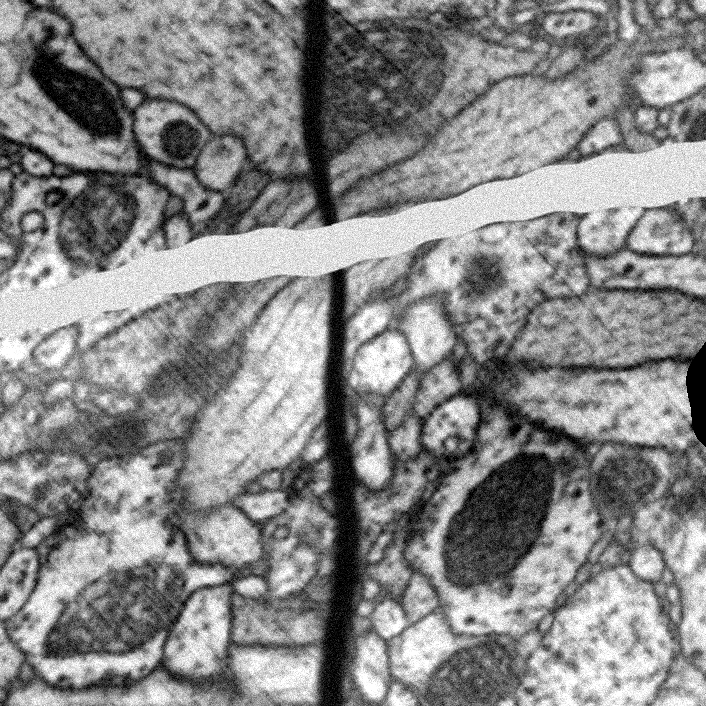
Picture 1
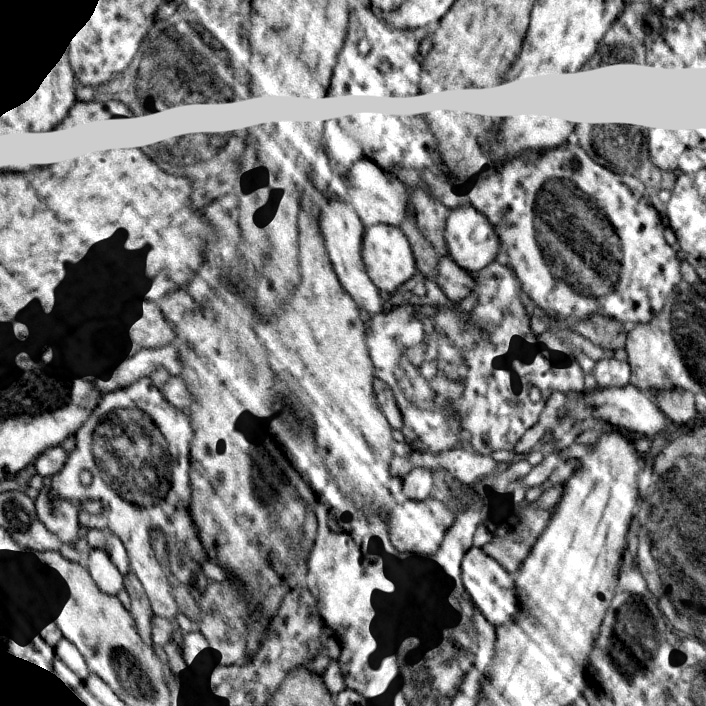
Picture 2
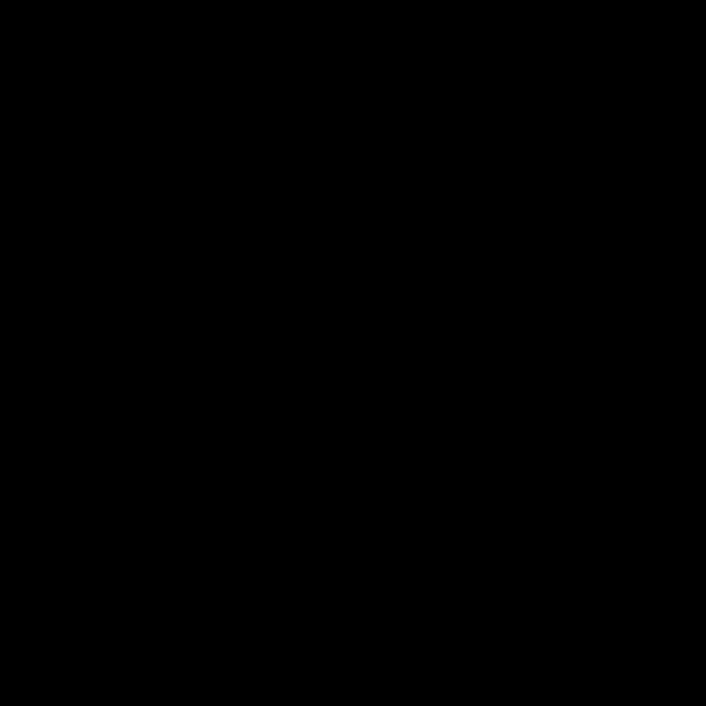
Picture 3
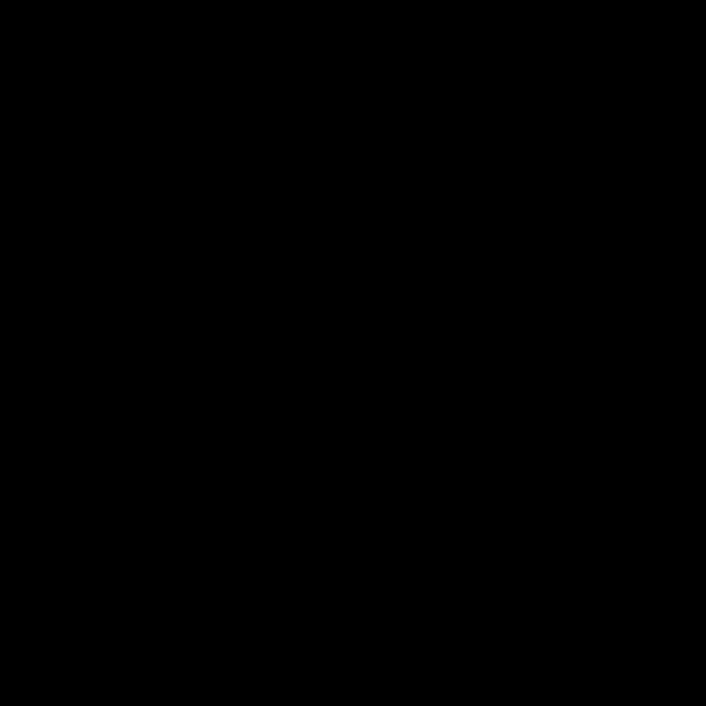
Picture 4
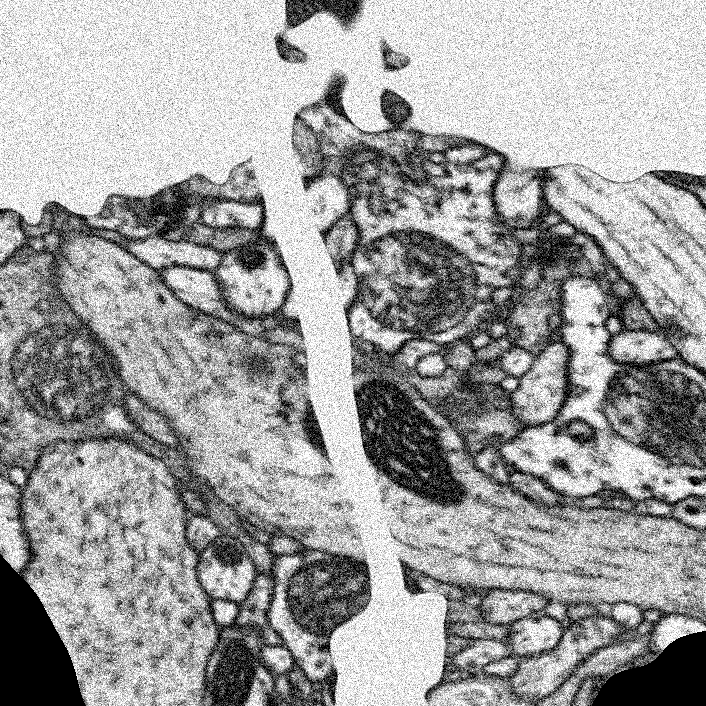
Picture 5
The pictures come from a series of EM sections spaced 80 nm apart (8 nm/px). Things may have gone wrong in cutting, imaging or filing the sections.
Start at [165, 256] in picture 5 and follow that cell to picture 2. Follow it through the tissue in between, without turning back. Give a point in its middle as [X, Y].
[376, 196]

